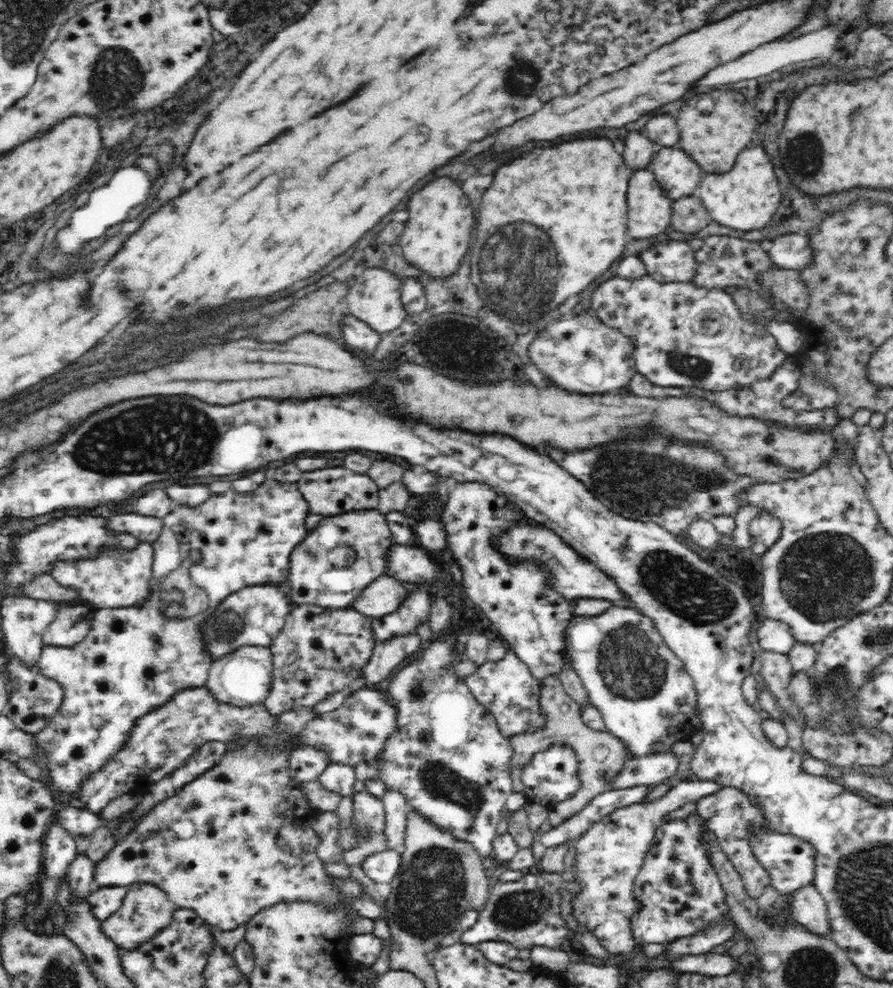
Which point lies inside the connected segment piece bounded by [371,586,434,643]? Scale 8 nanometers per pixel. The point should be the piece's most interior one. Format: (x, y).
(415, 610)

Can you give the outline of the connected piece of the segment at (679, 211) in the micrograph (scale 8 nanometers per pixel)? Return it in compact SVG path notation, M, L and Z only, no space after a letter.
M684 198L672 202L672 220L671 228L678 232L686 232L686 234L694 234L700 232L700 228L710 222L712 218L706 218L706 210L700 204L698 198Z

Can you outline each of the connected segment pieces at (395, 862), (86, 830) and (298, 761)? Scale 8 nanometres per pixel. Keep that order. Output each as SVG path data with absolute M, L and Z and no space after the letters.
M387 848L382 852L366 856L360 866L366 876L374 882L390 884L401 867L400 855L394 849Z
M68 805L60 810L56 816L56 821L72 837L91 837L94 830L102 826L97 813L93 813L88 809L78 809L72 805Z
M300 744L289 752L288 774L296 783L310 783L318 780L319 774L329 763L325 752Z

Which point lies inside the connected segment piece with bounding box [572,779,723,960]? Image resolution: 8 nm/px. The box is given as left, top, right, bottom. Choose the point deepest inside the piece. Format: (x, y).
(608, 856)

